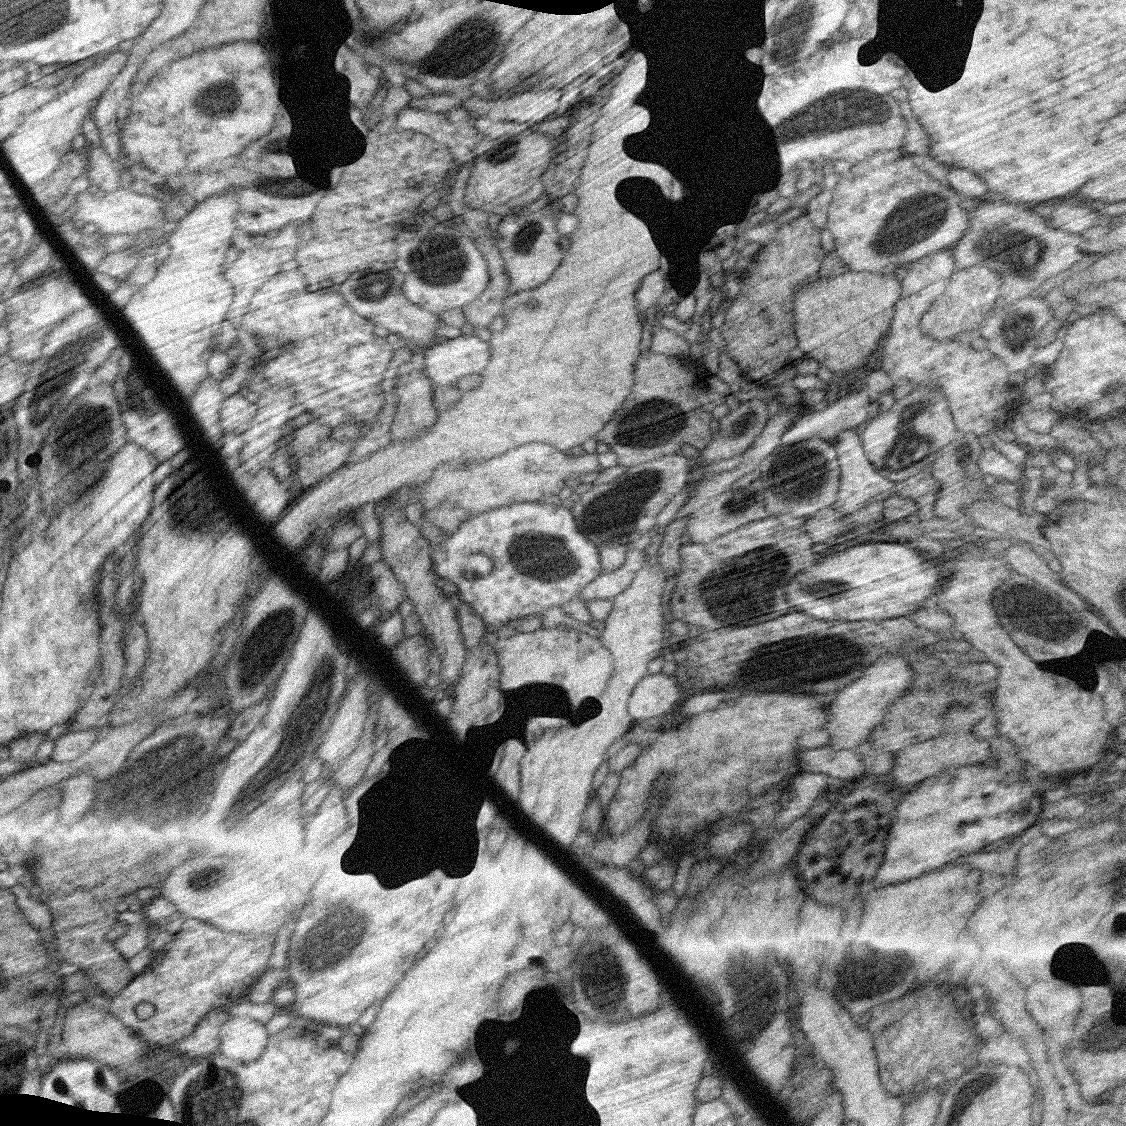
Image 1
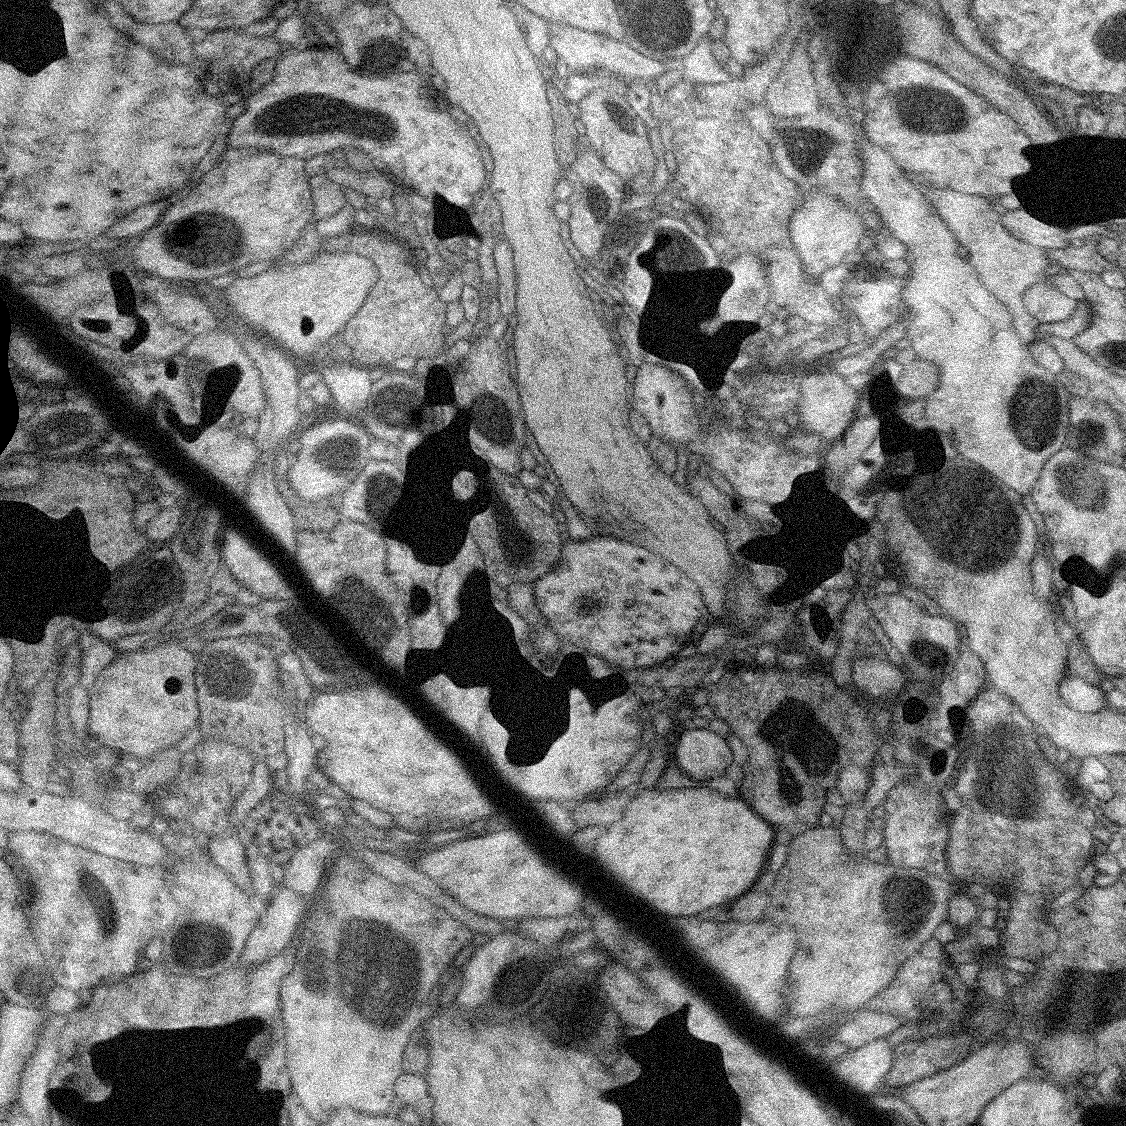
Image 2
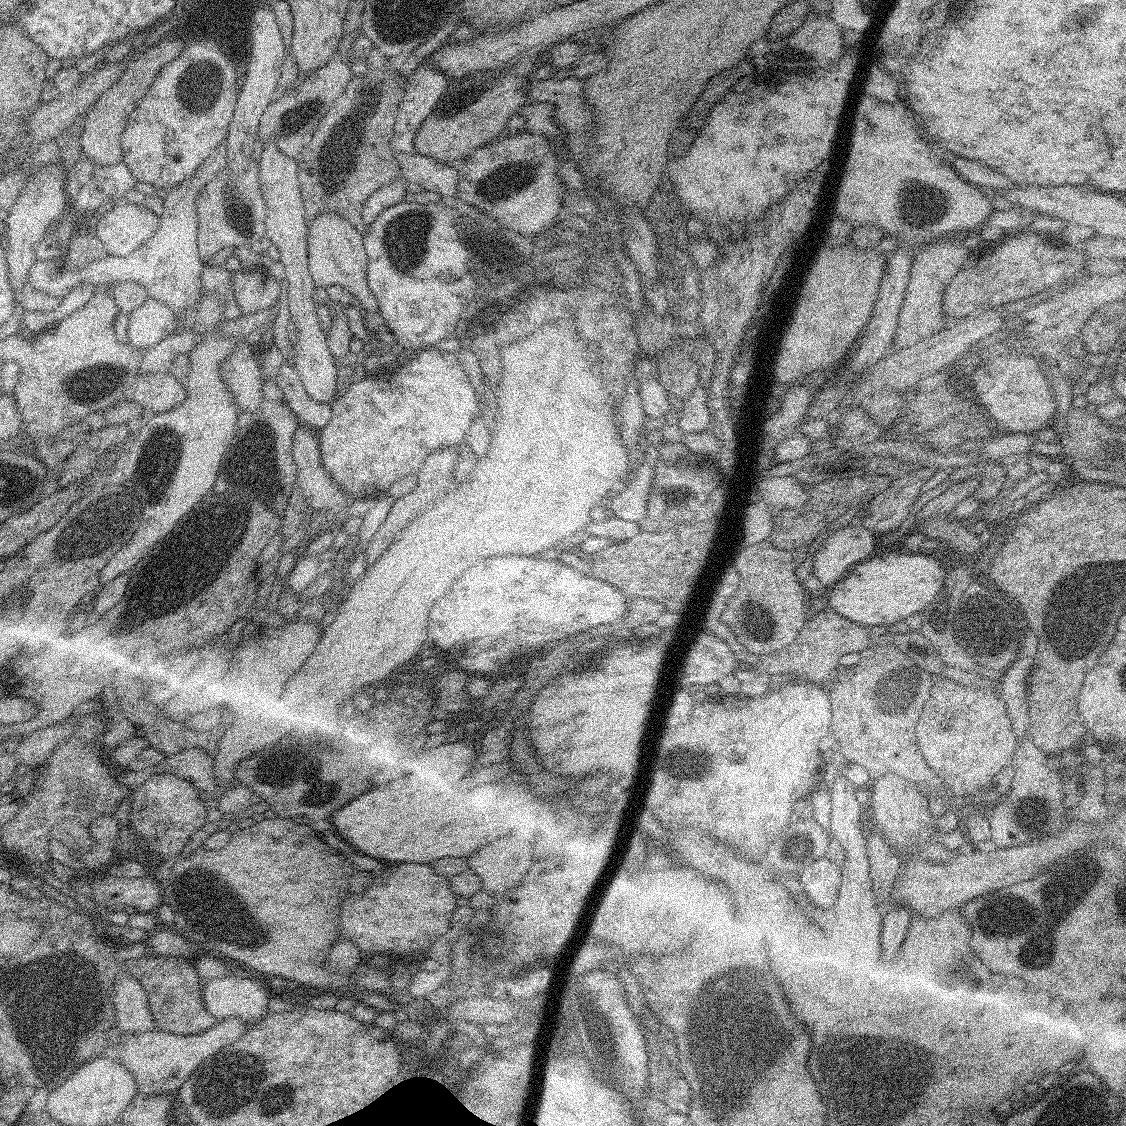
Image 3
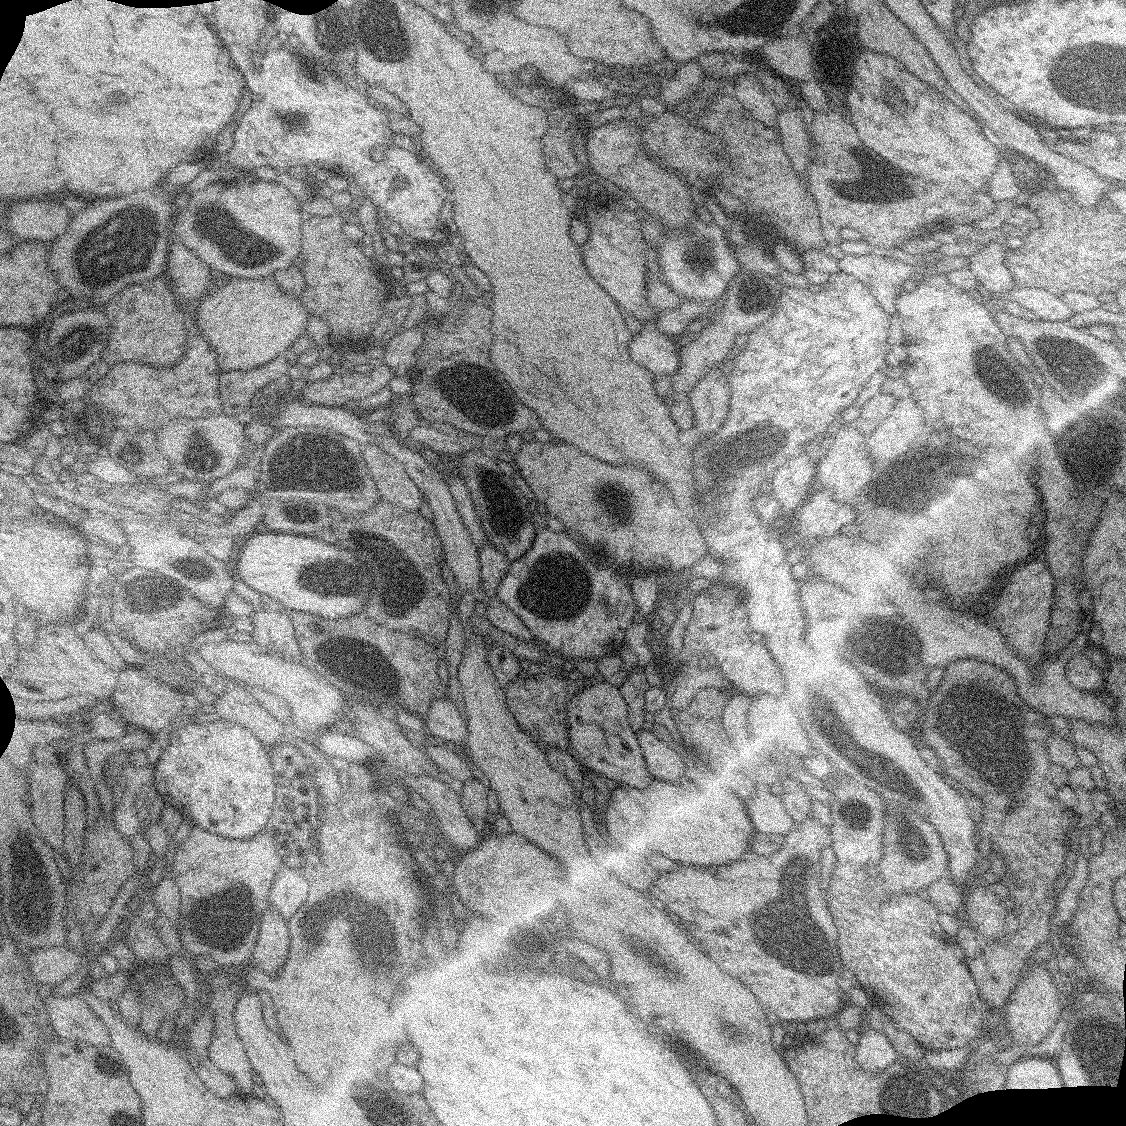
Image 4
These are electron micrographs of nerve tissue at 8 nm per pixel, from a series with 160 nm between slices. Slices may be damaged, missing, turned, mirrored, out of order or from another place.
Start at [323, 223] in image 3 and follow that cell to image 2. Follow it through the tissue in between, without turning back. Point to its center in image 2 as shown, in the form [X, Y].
[740, 288]

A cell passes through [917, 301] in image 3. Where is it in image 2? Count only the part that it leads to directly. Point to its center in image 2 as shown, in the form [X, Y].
[227, 357]

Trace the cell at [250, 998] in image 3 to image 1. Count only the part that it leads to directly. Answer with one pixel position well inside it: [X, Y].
[243, 1041]

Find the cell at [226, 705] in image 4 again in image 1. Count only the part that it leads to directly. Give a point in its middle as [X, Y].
[917, 761]

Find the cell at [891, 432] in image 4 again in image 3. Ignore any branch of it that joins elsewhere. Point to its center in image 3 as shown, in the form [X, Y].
[241, 373]

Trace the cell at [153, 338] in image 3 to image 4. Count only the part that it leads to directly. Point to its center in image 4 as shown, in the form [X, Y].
[1045, 304]

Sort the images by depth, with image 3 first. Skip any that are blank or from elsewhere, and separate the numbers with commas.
3, 2, 1, 4

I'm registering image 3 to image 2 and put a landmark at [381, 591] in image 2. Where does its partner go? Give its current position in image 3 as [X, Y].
[735, 589]

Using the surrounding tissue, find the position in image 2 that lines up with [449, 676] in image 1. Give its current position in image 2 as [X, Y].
[699, 710]

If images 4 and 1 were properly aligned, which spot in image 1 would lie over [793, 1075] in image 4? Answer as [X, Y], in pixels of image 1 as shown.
[338, 1083]

